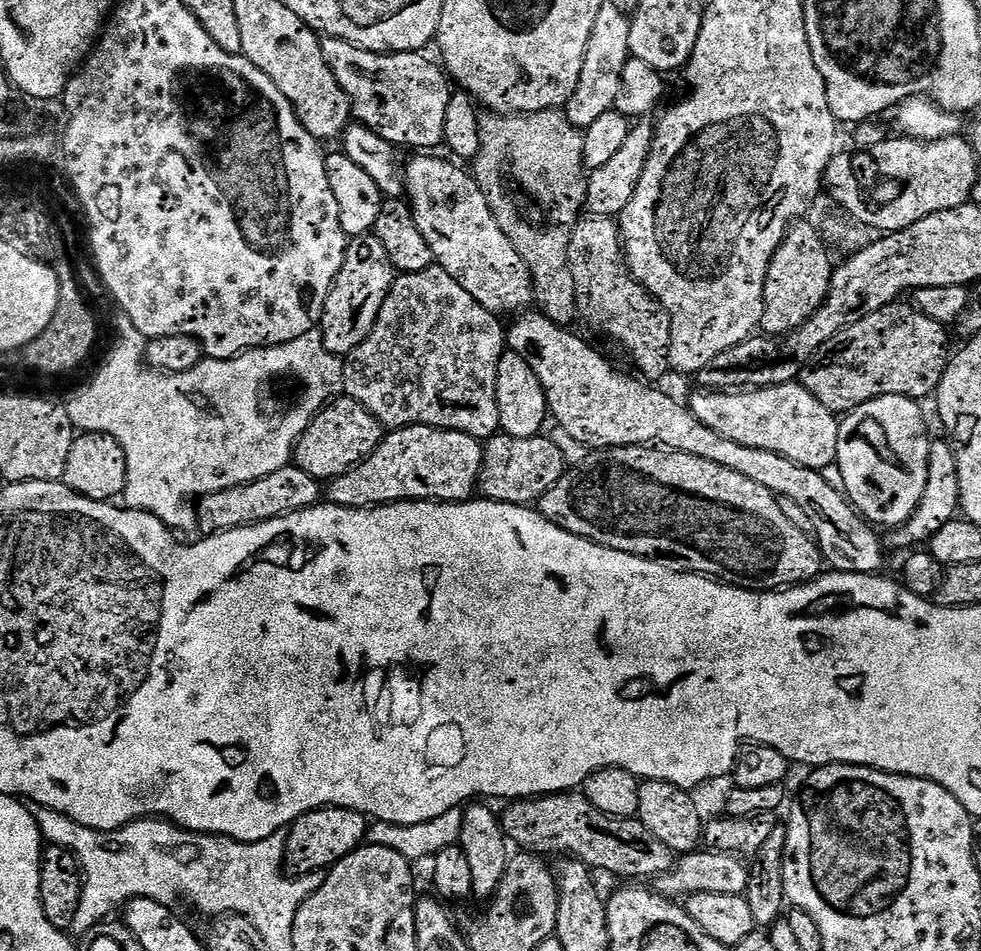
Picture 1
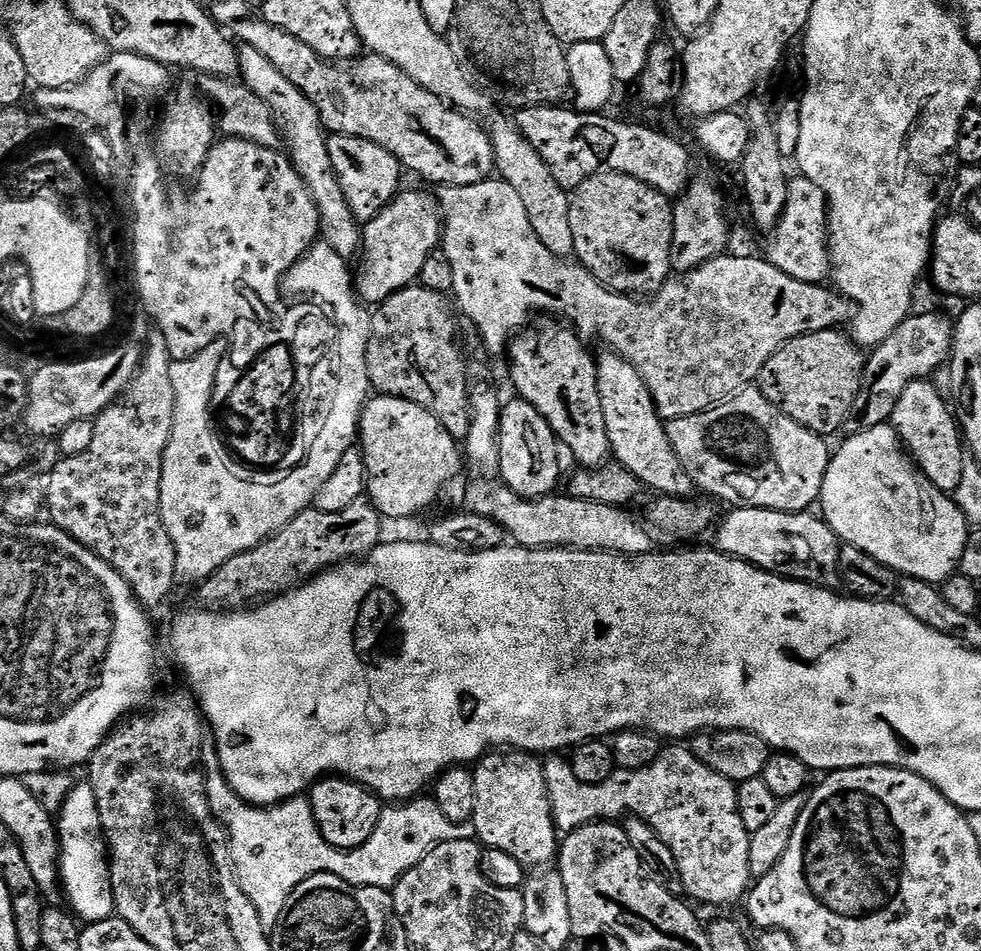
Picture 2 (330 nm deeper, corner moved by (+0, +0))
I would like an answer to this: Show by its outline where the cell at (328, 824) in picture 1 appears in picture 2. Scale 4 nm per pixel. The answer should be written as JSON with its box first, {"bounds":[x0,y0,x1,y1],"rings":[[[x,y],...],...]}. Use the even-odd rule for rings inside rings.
{"bounds":[307,774,382,850],"rings":[[[335,774],[326,776],[316,781],[307,793],[308,805],[312,807],[314,822],[330,842],[330,846],[351,850],[361,848],[362,845],[374,834],[374,830],[380,821],[382,801],[374,792],[357,784],[355,780],[345,780]]]}

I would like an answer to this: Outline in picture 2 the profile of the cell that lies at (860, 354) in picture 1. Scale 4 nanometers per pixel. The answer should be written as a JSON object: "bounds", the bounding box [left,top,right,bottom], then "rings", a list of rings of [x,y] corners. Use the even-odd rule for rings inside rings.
{"bounds":[758,328,865,438],"rings":[[[835,328],[802,334],[786,342],[762,366],[758,387],[760,393],[794,422],[819,436],[831,438],[848,421],[856,391],[862,386],[865,353],[851,335]]]}

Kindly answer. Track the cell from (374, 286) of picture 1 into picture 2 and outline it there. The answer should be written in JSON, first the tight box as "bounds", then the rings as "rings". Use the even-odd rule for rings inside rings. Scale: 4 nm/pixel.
{"bounds":[354,191,442,306],"rings":[[[401,191],[379,214],[362,228],[360,273],[354,276],[357,293],[365,305],[379,306],[403,288],[413,287],[422,266],[442,244],[440,201],[428,192]]]}

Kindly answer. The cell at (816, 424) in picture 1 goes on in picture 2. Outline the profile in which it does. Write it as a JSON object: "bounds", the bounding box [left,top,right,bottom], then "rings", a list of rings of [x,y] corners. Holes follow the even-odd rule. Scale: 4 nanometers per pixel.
{"bounds":[666,386,830,512],"rings":[[[749,386],[705,412],[669,420],[666,427],[674,454],[678,454],[678,462],[682,462],[686,474],[696,483],[697,489],[713,501],[725,500],[728,506],[803,512],[811,509],[820,499],[830,459],[830,448],[824,445],[827,444],[825,437],[806,430],[794,422],[794,418],[782,414],[782,410],[775,408],[760,393],[759,387]]]}

